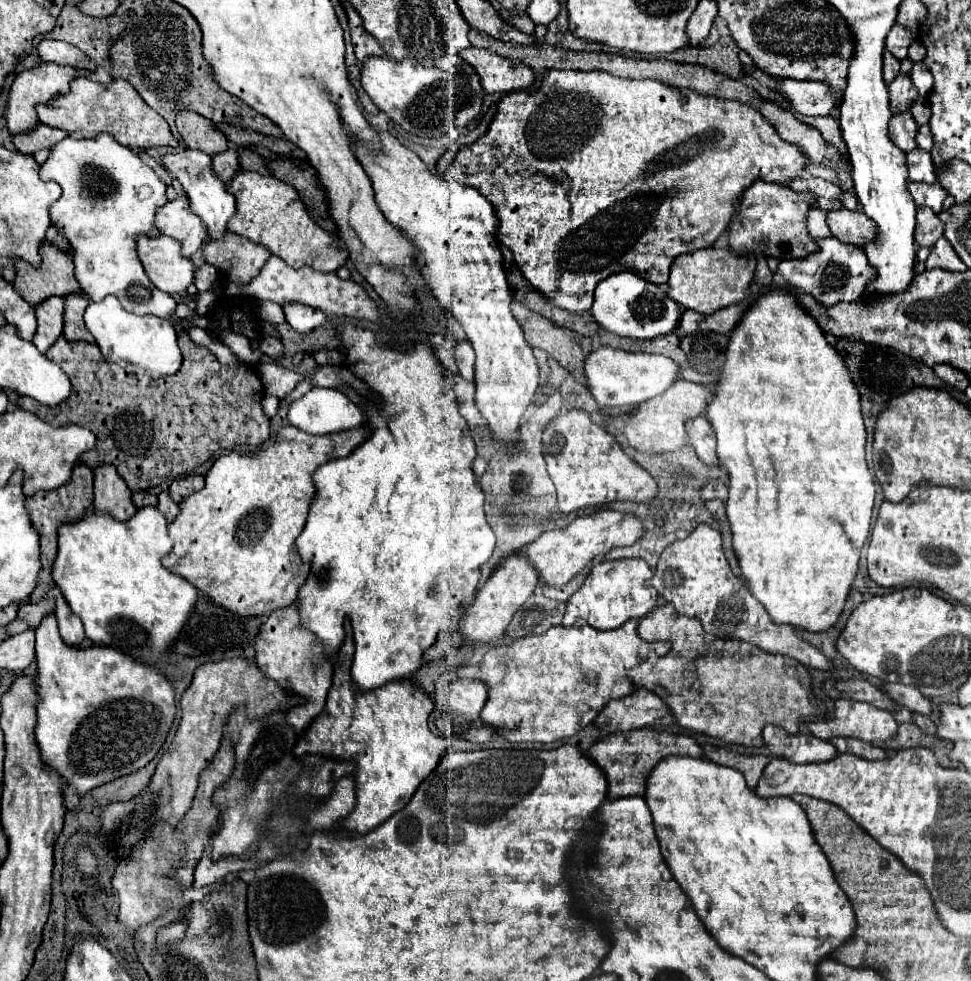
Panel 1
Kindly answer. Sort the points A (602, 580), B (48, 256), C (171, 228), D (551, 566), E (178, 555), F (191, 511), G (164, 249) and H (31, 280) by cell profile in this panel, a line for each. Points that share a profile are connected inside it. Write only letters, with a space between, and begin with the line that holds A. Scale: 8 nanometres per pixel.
A
B H
C
D
E F
G

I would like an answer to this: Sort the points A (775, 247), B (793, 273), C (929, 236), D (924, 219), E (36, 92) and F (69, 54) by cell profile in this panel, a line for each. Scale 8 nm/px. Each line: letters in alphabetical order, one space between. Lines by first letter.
A
B
C D
E
F

